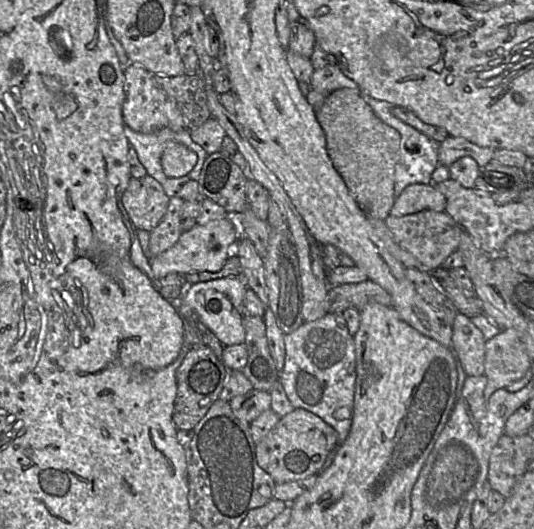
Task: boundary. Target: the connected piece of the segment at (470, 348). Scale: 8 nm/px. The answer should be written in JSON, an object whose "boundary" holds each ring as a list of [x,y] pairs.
{"boundary":[[[458,313],[453,318],[451,341],[451,350],[465,374],[483,374],[486,339],[469,317]]]}

